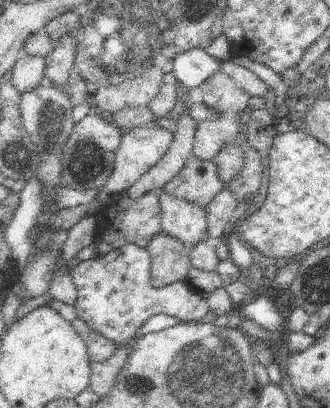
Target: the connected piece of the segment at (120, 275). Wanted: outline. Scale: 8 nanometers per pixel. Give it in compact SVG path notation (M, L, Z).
M128 243L117 249L112 249L106 255L96 255L94 258L78 263L72 270L71 275L77 288L75 302L76 316L82 319L90 330L114 341L119 349L140 330L141 326L154 314L168 314L179 318L182 323L196 323L202 321L204 316L209 315L207 296L196 290L188 280L176 281L162 288L154 288L151 285L151 258L144 247L134 243Z

